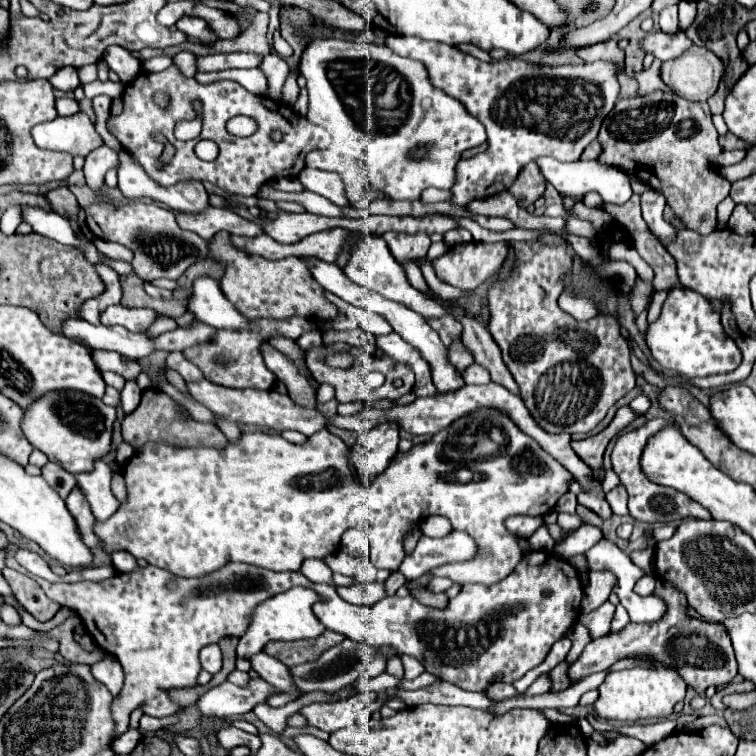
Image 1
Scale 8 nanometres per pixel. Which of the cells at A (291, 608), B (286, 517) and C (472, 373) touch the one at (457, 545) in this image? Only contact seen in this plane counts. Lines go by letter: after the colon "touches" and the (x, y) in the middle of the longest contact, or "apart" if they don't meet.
A: apart
B: touches (462, 561)
C: apart

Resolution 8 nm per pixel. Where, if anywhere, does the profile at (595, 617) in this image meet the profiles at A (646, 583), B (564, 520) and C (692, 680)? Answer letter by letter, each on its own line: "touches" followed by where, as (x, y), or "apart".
A: apart
B: apart
C: touches (602, 635)

